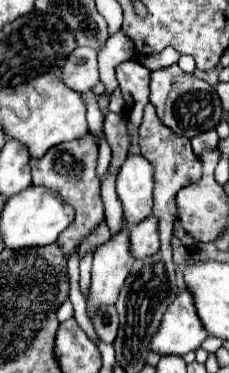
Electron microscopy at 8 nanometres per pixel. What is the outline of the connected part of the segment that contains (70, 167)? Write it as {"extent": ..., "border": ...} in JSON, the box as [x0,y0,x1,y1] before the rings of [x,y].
{"extent":[30,137,104,257],"border":[[[84,137],[80,141],[66,141],[50,151],[46,151],[40,159],[30,159],[32,167],[32,183],[44,185],[52,191],[56,191],[66,203],[70,203],[76,209],[76,219],[66,231],[58,237],[60,247],[64,249],[66,257],[74,251],[76,245],[82,243],[82,239],[90,233],[90,229],[104,219],[104,205],[100,199],[100,183],[96,179],[96,159],[98,159],[98,147],[94,145],[92,137]]]}

